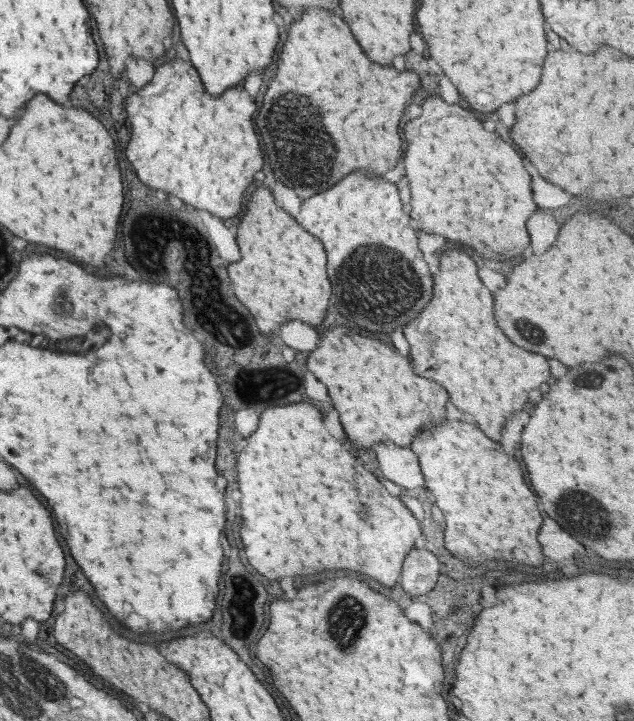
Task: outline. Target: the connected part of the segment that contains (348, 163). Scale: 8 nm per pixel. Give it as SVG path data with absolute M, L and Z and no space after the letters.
M318 8L306 10L302 20L292 24L288 36L290 38L284 42L282 52L278 52L278 72L264 94L264 106L256 118L257 132L260 132L264 142L264 152L274 176L306 200L328 190L326 186L338 184L354 170L370 170L376 176L392 170L402 158L402 138L398 126L408 100L420 86L418 74L402 74L394 68L374 66L354 40L348 24L342 18Z

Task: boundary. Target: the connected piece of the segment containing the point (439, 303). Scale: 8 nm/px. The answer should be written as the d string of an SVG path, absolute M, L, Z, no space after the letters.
M448 250L440 256L440 274L434 276L432 302L422 310L418 318L414 318L404 328L404 336L410 342L414 374L436 380L442 388L446 388L452 404L464 414L472 414L476 424L482 426L482 432L490 440L498 442L502 438L502 426L506 426L508 418L514 412L526 406L530 392L536 390L540 384L544 384L550 378L550 372L548 372L548 360L544 356L522 350L504 336L504 332L498 328L494 320L492 302L494 300L490 290L478 278L476 262L464 252Z

